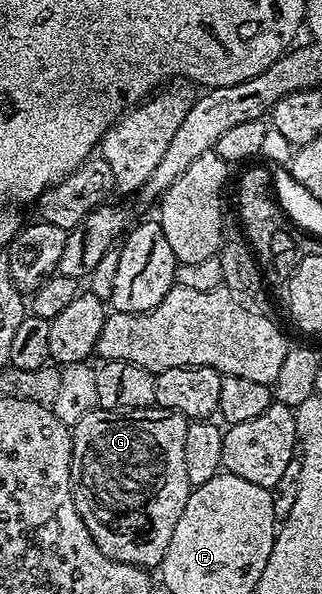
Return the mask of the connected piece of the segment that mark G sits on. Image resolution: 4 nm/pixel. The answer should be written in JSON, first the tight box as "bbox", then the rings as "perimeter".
{"bbox":[69,407,191,571],"perimeter":[[[98,407],[87,411],[87,415],[72,426],[73,462],[69,482],[75,511],[79,511],[79,519],[83,519],[87,531],[91,531],[95,547],[110,561],[153,571],[160,566],[163,555],[167,555],[167,543],[171,543],[175,523],[179,523],[179,515],[183,515],[191,492],[183,452],[189,423],[190,418],[183,414],[160,407],[139,409],[128,415]]]}

